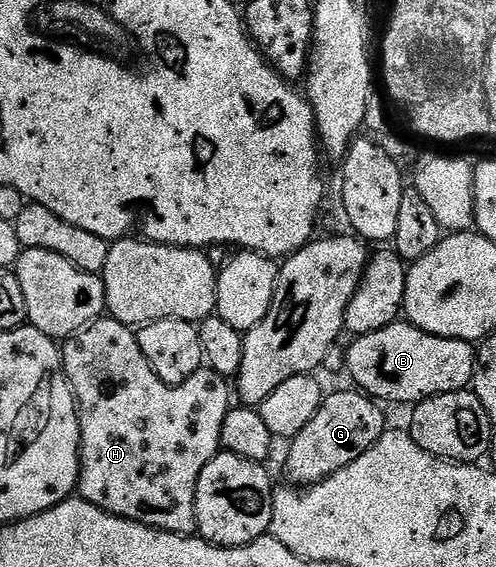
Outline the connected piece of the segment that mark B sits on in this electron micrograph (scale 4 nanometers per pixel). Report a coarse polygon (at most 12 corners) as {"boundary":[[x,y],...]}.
{"boundary":[[399,319],[354,337],[361,392],[427,401],[473,382],[469,341]]}

